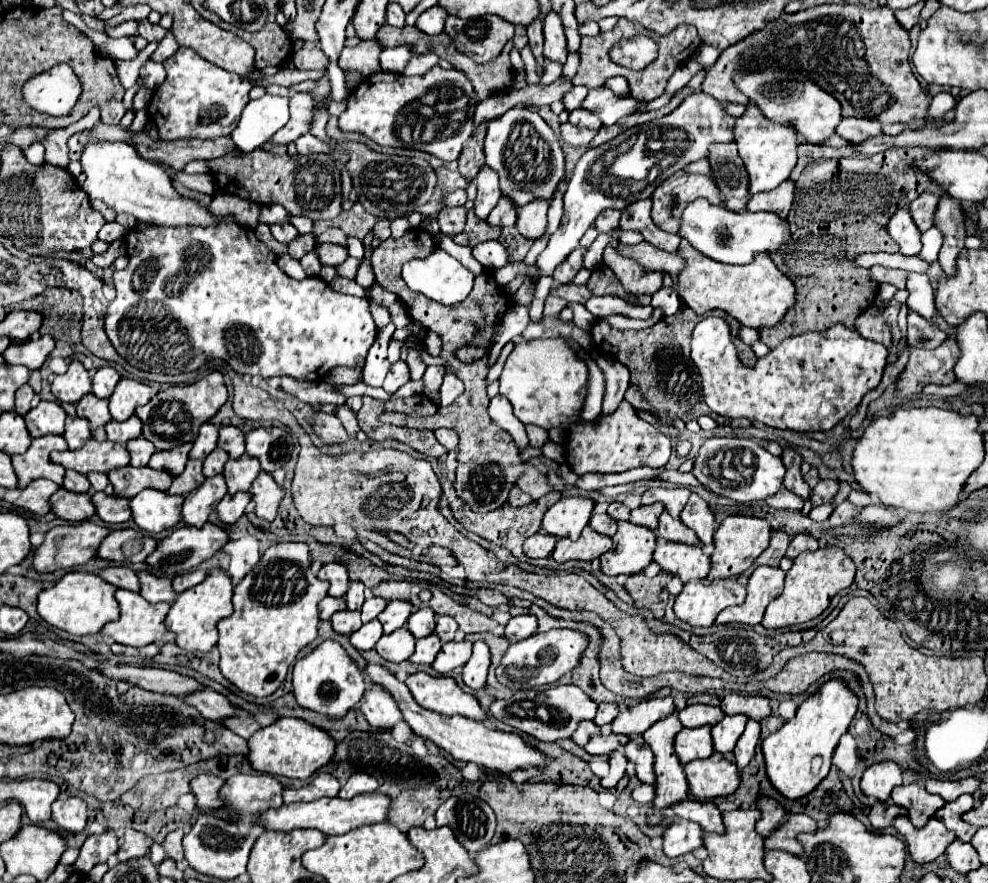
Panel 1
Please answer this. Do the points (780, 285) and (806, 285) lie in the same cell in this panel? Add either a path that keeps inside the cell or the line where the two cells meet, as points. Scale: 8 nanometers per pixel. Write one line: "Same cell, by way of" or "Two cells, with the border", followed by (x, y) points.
Two cells, with the border (787, 313), (790, 309), (796, 307), (796, 286), (795, 283), (784, 272), (781, 272), (781, 269), (775, 264), (775, 261), (772, 259)

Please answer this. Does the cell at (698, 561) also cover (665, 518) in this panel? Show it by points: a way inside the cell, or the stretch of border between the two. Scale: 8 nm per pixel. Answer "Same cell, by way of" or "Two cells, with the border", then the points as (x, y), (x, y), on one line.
Two cells, with the border (657, 539), (662, 539), (671, 542), (682, 542), (685, 544), (692, 545), (698, 544), (700, 541)

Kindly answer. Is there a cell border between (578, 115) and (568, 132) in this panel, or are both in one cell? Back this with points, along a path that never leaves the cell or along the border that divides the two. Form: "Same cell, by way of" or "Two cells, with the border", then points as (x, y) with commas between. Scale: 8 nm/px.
Two cells, with the border (569, 122), (573, 126), (597, 130)

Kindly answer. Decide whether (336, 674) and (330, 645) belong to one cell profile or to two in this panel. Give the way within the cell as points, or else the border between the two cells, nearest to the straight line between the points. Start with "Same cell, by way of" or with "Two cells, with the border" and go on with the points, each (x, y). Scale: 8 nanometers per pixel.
Same cell, by way of (337, 673)

